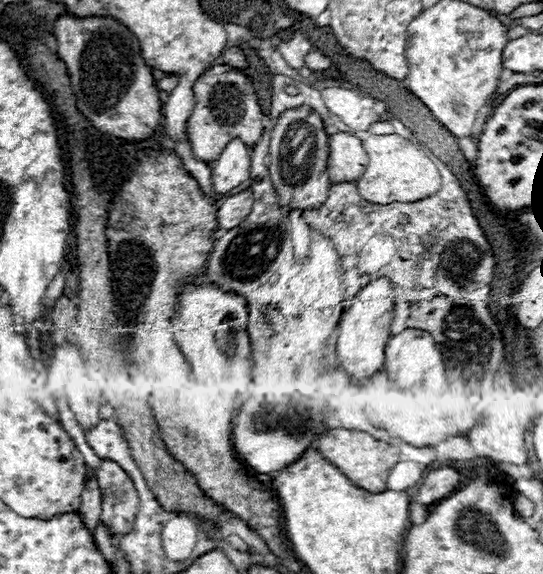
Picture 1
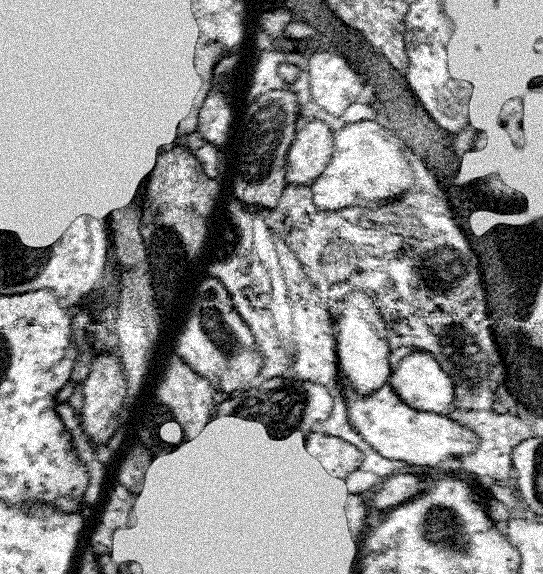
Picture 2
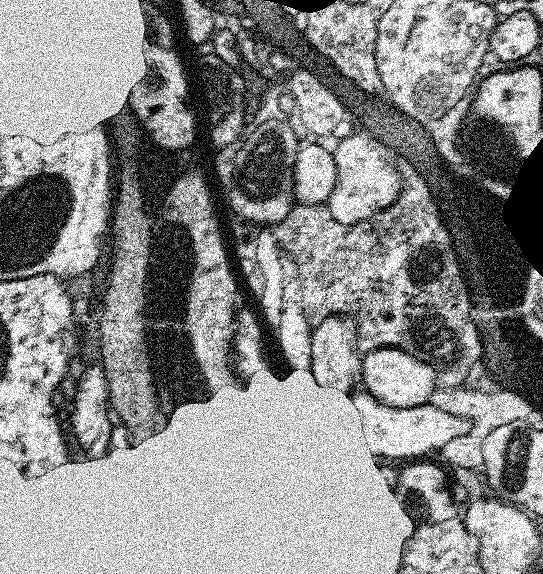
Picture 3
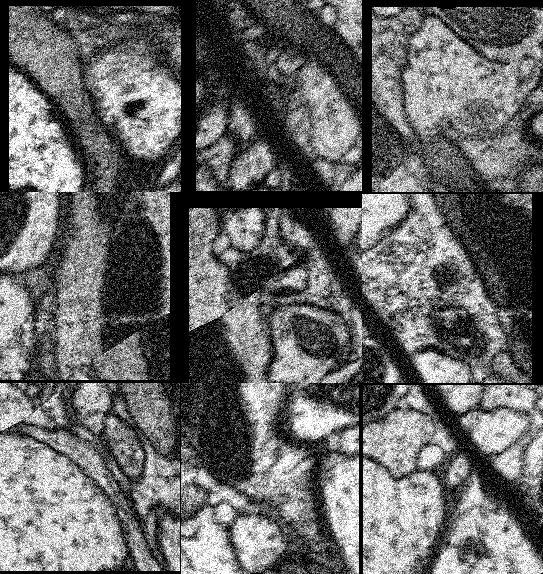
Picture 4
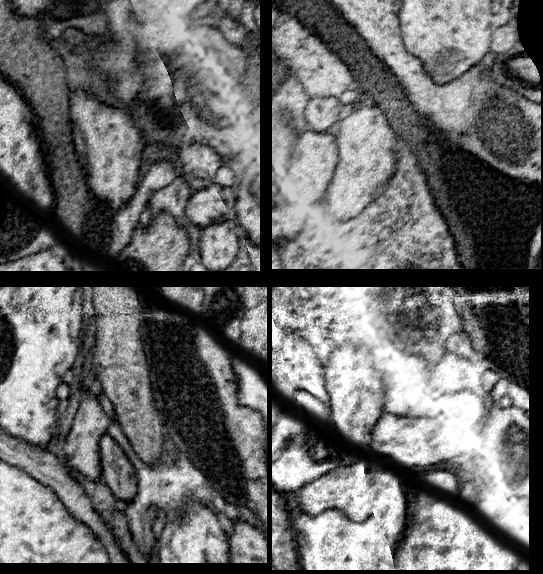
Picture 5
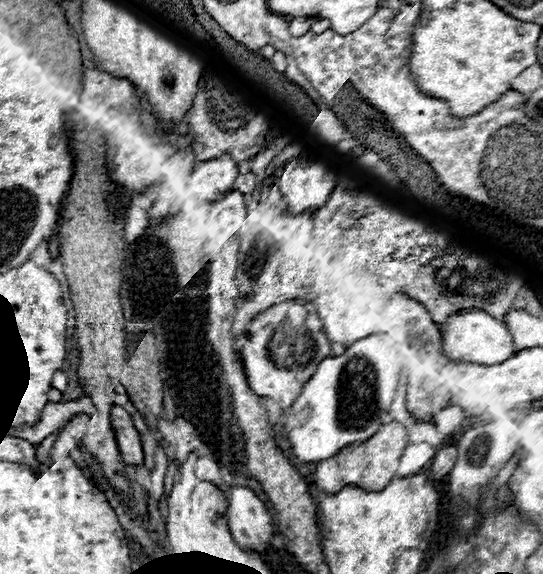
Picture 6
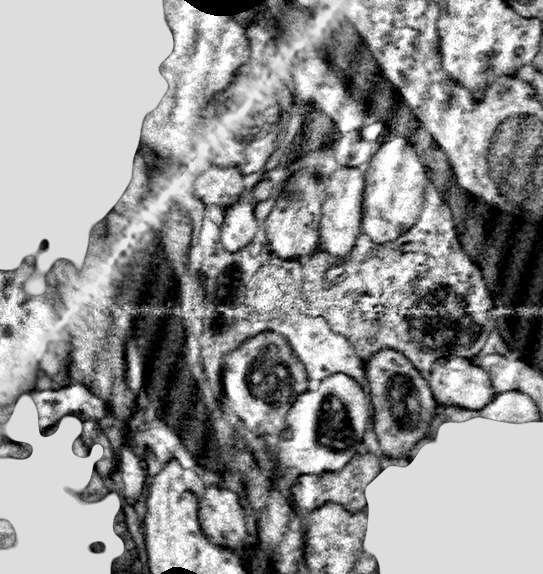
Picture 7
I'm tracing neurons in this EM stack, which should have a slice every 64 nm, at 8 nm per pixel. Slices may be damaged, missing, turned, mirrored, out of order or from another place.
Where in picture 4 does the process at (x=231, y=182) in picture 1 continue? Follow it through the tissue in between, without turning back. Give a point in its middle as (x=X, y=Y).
(x=251, y=169)

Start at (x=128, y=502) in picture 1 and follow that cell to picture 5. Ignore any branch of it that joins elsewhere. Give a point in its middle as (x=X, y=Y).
(x=119, y=474)

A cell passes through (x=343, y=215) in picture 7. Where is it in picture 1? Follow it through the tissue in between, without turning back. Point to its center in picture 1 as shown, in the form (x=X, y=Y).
(x=348, y=159)

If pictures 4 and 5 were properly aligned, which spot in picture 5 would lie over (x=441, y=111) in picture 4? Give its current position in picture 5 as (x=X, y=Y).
(x=438, y=38)

